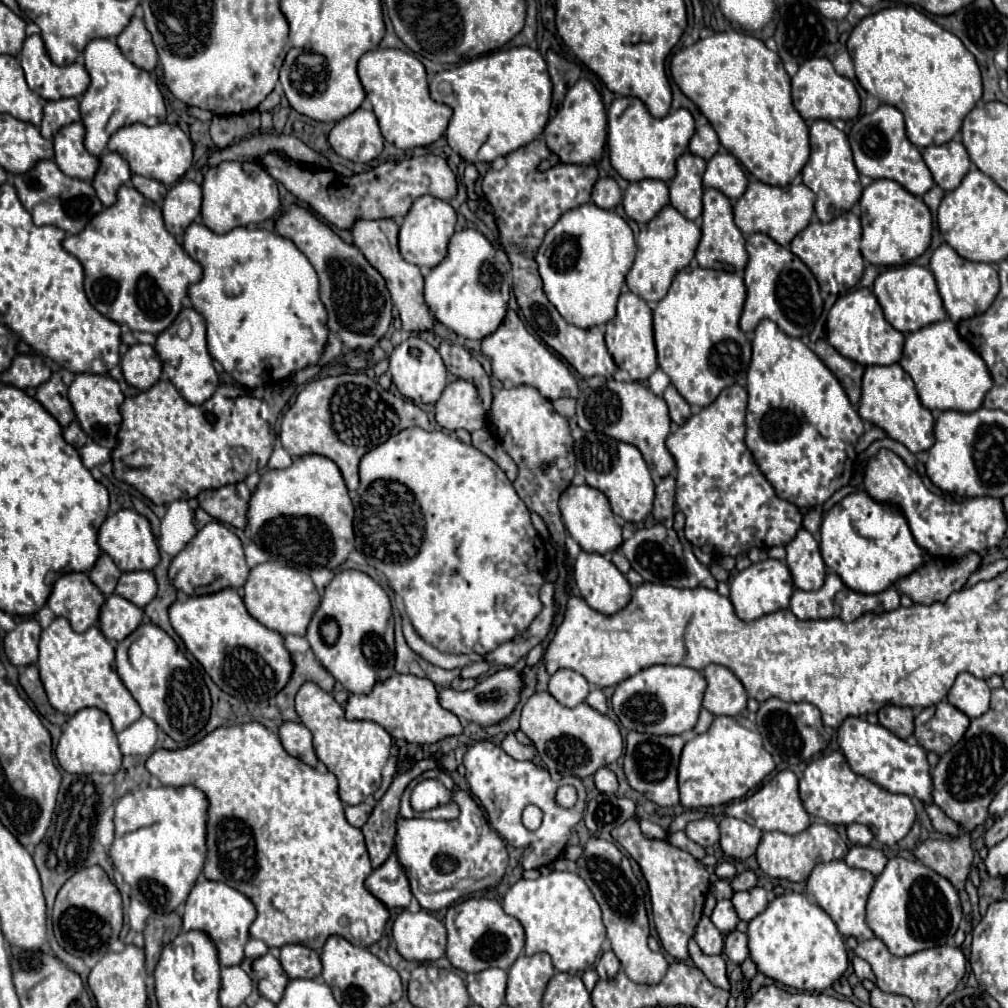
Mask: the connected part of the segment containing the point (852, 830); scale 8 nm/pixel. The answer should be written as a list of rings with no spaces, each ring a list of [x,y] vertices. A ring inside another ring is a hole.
[[[859,823],[847,825],[847,837],[853,845],[869,845],[873,841],[871,829],[865,827],[865,825],[859,825]]]

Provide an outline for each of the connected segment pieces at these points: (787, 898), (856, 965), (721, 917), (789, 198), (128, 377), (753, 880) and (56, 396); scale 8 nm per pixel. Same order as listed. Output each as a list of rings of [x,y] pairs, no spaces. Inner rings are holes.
[[[785,893],[775,897],[761,915],[749,921],[747,937],[751,959],[757,969],[799,991],[823,991],[831,987],[849,967],[847,949],[837,925],[803,893]]]
[[[856,956],[854,957],[854,959],[851,960],[851,964],[853,966],[855,974],[859,979],[868,979],[872,982],[875,982],[875,976],[869,963]]]
[[[727,899],[717,901],[717,907],[715,907],[713,915],[711,915],[711,921],[713,921],[713,925],[715,925],[721,933],[729,933],[729,931],[733,931],[735,925],[737,925],[737,921],[739,921],[733,903],[727,901]]]
[[[751,181],[743,197],[735,203],[735,225],[745,233],[765,233],[779,245],[787,247],[791,239],[803,231],[813,215],[815,193],[805,185],[791,185],[789,191],[783,187],[771,187],[761,181]]]
[[[135,343],[121,359],[125,381],[141,391],[157,383],[161,375],[161,359],[151,345]]]
[[[743,871],[731,879],[733,891],[747,891],[757,885],[757,875],[753,871]]]
[[[55,371],[47,383],[37,387],[35,397],[59,421],[61,427],[67,427],[75,419],[73,407],[67,399],[67,385],[61,381],[59,371]]]

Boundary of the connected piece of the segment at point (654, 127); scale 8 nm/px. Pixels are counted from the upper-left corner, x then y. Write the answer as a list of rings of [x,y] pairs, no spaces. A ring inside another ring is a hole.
[[[619,97],[611,103],[609,111],[609,157],[613,169],[627,181],[641,179],[673,179],[675,177],[675,161],[679,155],[687,151],[689,139],[695,133],[695,121],[689,109],[671,111],[663,119],[655,119],[643,101],[637,97]]]

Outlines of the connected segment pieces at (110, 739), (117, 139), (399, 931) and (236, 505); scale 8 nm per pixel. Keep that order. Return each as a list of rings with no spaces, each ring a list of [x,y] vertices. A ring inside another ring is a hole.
[[[95,707],[77,711],[63,729],[63,735],[57,745],[57,761],[67,773],[117,773],[121,769],[121,751],[109,715]]]
[[[133,123],[133,125],[121,127],[117,133],[111,135],[107,149],[113,153],[119,153],[123,159],[127,159],[127,163],[135,175],[157,179],[163,185],[177,183],[181,179],[181,175],[193,163],[191,139],[177,125],[169,125],[169,123],[159,123],[155,127],[147,127],[143,123]],[[183,159],[185,159],[185,169],[183,169]]]
[[[401,911],[393,923],[393,939],[401,957],[409,961],[435,961],[445,955],[447,929],[429,911]]]
[[[245,483],[209,489],[203,491],[197,499],[199,499],[199,507],[211,517],[225,521],[237,529],[247,527],[247,509],[249,509],[251,491],[247,489]]]

